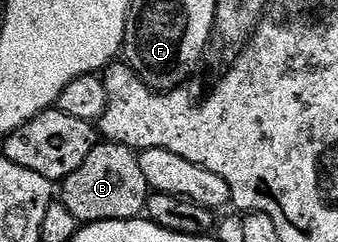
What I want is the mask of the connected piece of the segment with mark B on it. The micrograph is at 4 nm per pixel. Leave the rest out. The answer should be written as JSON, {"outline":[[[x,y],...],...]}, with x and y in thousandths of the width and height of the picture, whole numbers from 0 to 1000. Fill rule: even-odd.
{"outline":[[[287,591],[263,624],[251,674],[189,731],[180,826],[237,921],[275,913],[393,913],[435,860],[441,769],[405,690],[402,620],[367,599]]]}

